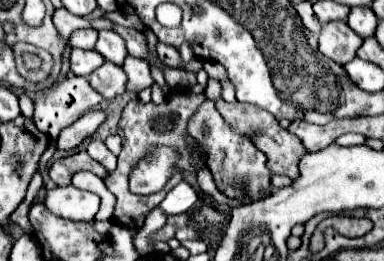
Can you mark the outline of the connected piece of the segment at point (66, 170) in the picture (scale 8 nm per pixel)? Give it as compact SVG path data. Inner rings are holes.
M76 152L76 154L72 154L72 156L58 158L58 160L50 166L48 174L50 174L50 178L52 178L56 184L70 184L70 178L74 176L74 172L80 172L80 170L90 170L90 172L94 172L96 176L102 176L102 178L108 176L108 170L106 170L100 162L92 160L92 158L88 156L88 152Z

